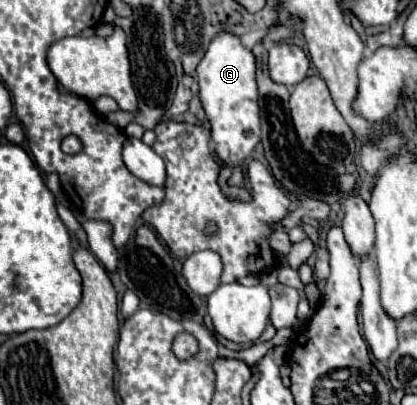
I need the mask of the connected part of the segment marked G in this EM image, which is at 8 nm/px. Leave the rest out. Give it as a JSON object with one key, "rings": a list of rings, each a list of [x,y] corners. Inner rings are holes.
{"rings":[[[221,31],[211,41],[205,57],[197,67],[199,97],[211,123],[211,139],[215,143],[217,157],[233,167],[233,185],[243,183],[241,163],[251,155],[261,139],[257,83],[255,83],[255,55],[243,47],[241,39],[231,31]]]}

